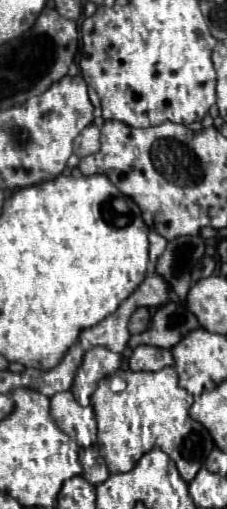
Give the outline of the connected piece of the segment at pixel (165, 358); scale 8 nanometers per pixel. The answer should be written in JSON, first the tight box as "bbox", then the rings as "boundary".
{"bbox":[128,345,174,371],"boundary":[[[138,345],[132,351],[128,365],[132,371],[160,371],[164,367],[174,365],[174,359],[168,349],[158,349],[152,345]]]}

